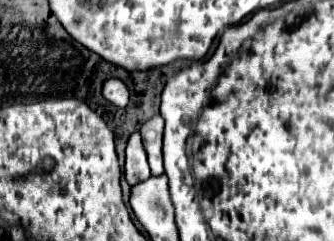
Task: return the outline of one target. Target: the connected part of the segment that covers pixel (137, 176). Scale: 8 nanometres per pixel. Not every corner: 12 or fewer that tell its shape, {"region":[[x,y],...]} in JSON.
{"region":[[141,135],[127,141],[125,179],[137,185],[151,177]]}

